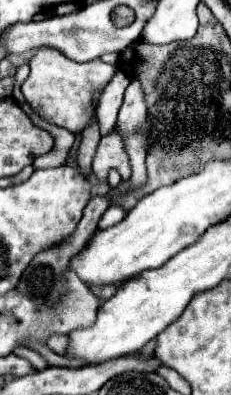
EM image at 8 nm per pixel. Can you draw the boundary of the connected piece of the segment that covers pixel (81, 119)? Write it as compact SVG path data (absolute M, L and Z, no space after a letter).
M40 47L36 49L34 59L30 59L30 75L22 85L22 93L30 103L32 111L36 111L42 119L58 127L64 127L72 133L80 133L90 123L92 117L94 89L104 87L112 79L114 71L116 71L114 65L108 65L100 59L76 63L52 47Z

